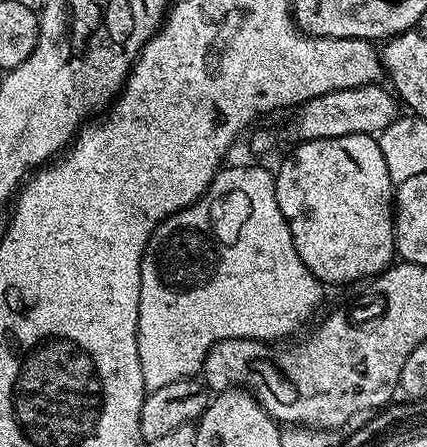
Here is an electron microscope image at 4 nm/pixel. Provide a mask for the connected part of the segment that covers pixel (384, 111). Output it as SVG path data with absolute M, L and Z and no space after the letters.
M381 85L323 93L296 108L298 135L296 138L304 141L307 139L334 139L348 135L376 136L383 129L387 129L387 125L391 125L399 118L397 107L399 108L399 103L394 92L389 89L384 91Z

